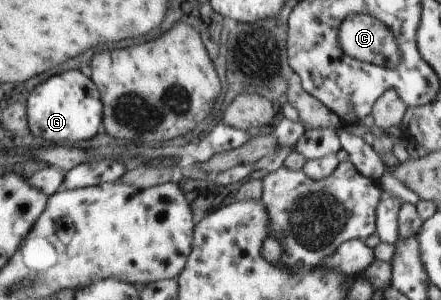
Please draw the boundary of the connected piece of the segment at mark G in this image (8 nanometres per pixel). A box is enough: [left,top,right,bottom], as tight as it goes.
[26,71,105,144]

